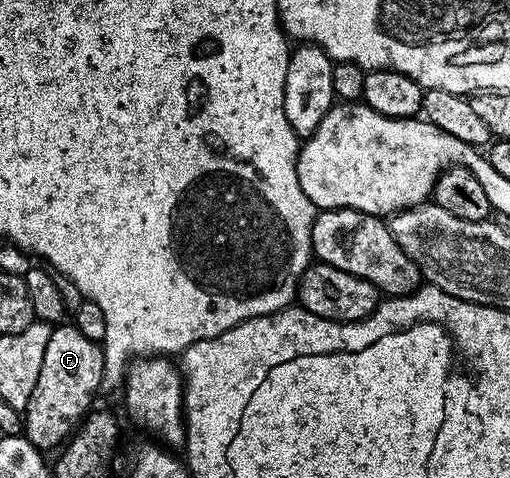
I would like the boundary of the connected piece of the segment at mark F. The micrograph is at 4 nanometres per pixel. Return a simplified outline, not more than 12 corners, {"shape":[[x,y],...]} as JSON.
{"shape":[[53,327],[23,435],[59,449],[101,391],[103,347]]}

